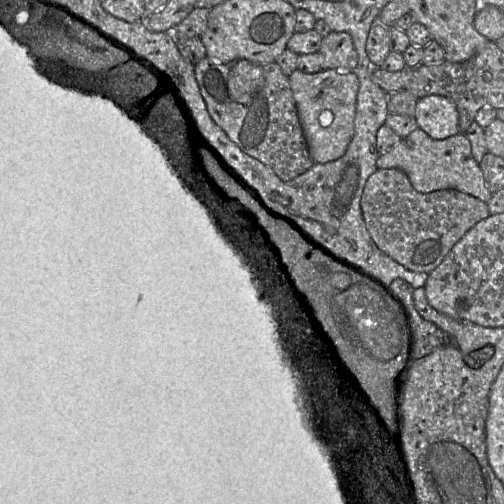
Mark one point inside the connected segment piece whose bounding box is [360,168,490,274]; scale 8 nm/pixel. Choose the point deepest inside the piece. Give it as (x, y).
(417, 230)

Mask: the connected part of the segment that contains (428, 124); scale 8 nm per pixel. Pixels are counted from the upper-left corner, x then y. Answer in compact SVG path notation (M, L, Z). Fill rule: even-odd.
M442 95L420 98L414 118L418 127L433 139L445 139L460 133L457 107Z

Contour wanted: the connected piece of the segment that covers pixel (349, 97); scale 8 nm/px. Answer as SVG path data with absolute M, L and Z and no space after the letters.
M299 69L289 76L298 118L314 163L326 163L340 158L354 135L359 79L353 70L323 69L304 73Z

